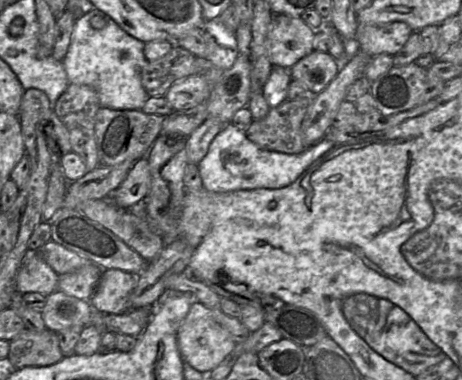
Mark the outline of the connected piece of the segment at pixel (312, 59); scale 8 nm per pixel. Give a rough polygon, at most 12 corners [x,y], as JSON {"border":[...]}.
{"border":[[312,51],[288,71],[310,96],[322,92],[341,63]]}

